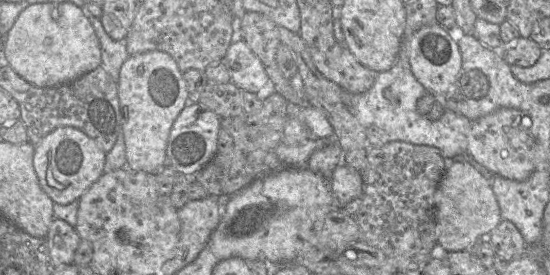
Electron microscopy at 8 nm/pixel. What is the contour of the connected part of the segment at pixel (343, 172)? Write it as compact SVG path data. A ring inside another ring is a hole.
M345 163L337 165L329 181L333 195L342 209L348 202L363 193L361 173Z

